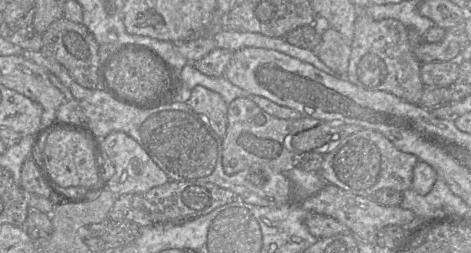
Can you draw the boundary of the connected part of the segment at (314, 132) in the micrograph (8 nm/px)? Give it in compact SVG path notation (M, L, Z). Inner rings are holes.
M239 97L227 106L227 130L222 140L222 166L232 175L253 164L266 164L272 170L287 173L307 155L325 155L343 139L362 130L360 126L342 122L326 122L310 117L280 119L263 111L251 99Z

